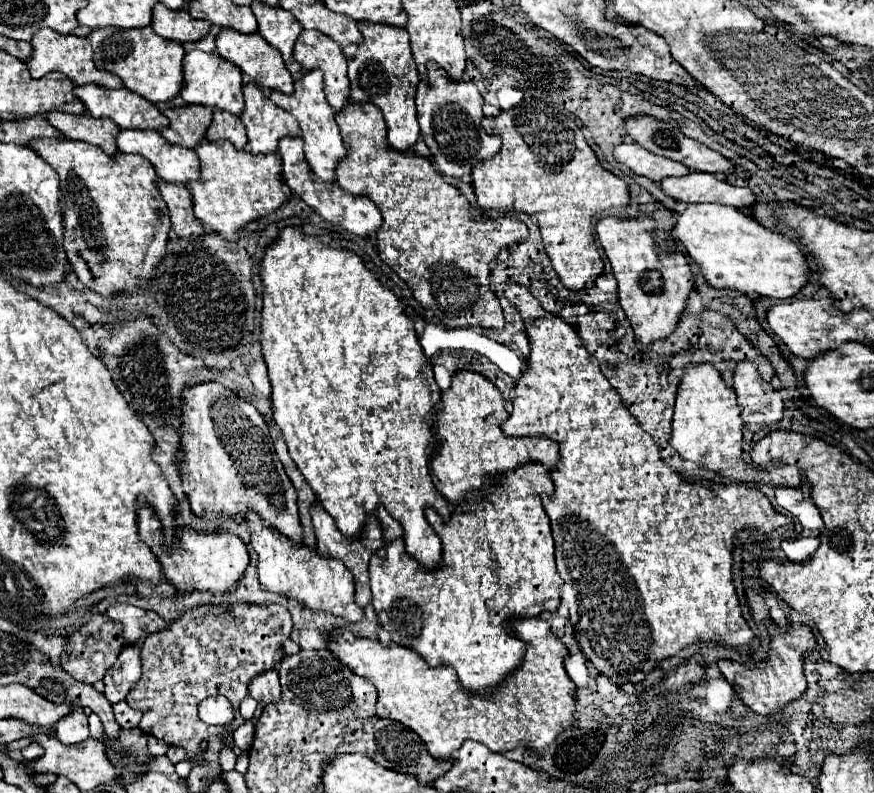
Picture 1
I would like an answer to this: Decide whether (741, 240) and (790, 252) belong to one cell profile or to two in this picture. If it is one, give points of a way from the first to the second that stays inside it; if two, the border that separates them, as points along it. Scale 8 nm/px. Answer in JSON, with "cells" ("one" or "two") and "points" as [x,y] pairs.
{"cells":"one","points":[[765,246]]}

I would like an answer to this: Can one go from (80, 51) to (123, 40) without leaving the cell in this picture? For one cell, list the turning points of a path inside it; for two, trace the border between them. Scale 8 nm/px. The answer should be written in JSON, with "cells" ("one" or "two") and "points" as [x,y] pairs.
{"cells":"two","points":[[87,37],[93,49],[93,60],[96,67],[100,71],[107,71],[118,76],[122,80],[124,87]]}

